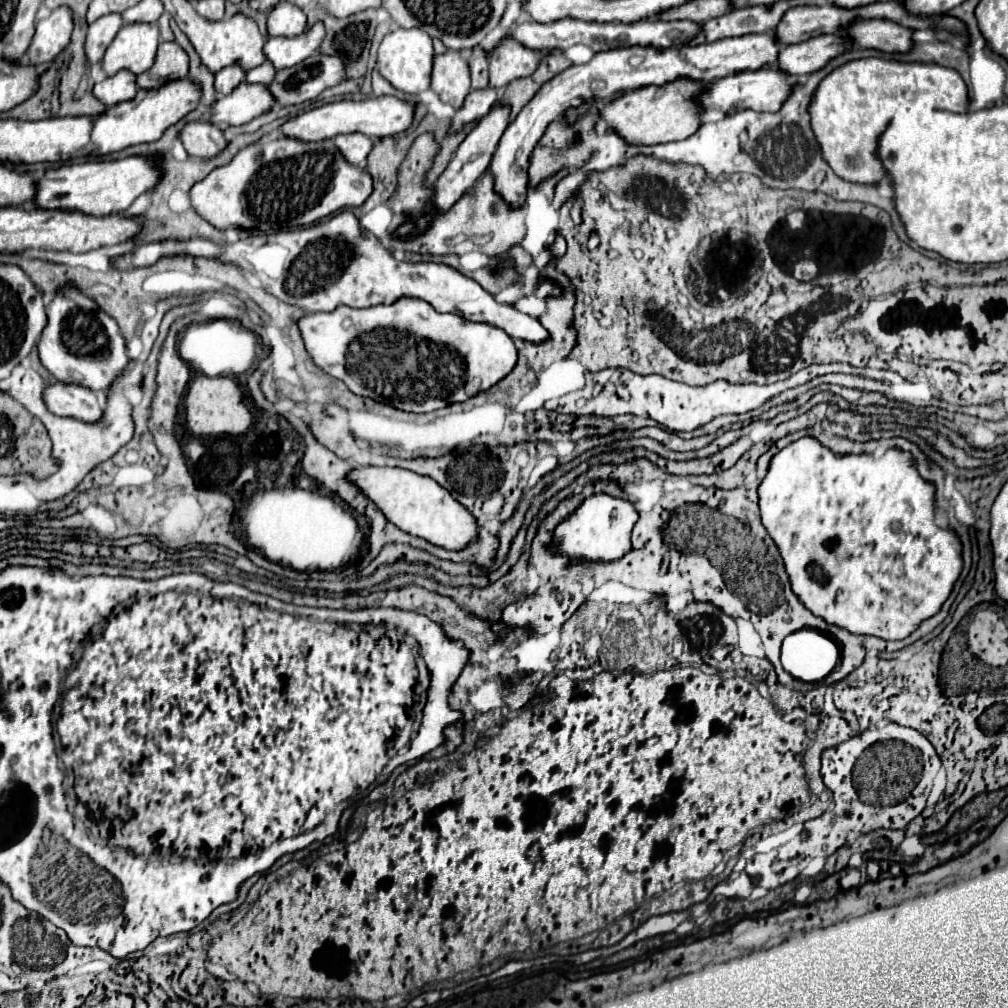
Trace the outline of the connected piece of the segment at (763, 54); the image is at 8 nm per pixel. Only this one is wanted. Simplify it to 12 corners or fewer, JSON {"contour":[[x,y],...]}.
{"contour":[[780,40],[616,48],[548,80],[508,124],[494,192],[528,198],[530,154],[586,100],[778,64]]}

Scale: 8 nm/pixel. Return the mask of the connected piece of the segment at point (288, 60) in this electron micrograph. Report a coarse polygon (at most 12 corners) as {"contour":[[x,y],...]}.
{"contour":[[324,26],[296,38],[268,38],[264,56],[276,70],[290,68],[318,50]]}

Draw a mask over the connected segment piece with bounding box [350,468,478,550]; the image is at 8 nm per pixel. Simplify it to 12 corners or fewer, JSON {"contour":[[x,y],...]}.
{"contour":[[360,468],[350,480],[410,536],[464,550],[478,524],[428,476]]}

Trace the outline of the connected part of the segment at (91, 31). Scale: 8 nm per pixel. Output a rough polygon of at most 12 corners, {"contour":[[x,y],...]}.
{"contour":[[120,14],[88,26],[84,54],[88,66],[102,60],[122,28]]}

